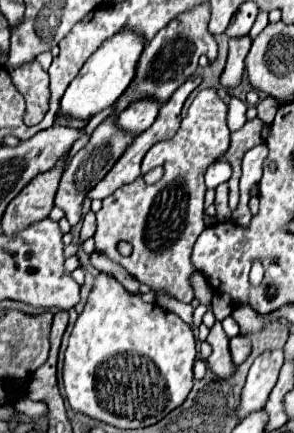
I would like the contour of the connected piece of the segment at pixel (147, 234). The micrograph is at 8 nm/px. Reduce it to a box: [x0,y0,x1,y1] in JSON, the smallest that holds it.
[96,89,230,303]

